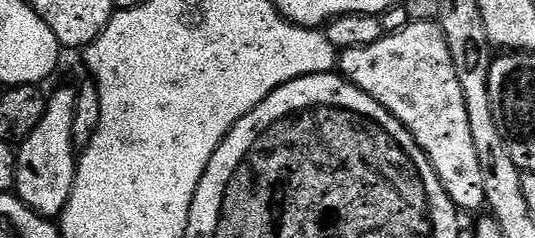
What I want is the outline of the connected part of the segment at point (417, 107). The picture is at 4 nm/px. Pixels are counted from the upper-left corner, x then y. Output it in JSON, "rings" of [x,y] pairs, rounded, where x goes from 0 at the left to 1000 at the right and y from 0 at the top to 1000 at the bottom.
{"rings":[[[766,88],[750,130],[720,143],[714,164],[701,172],[701,189],[665,197],[664,206],[636,218],[634,298],[652,345],[662,349],[671,374],[679,374],[679,391],[686,391],[686,408],[701,408],[701,424],[708,424],[708,441],[716,441],[716,458],[729,466],[764,546],[768,576],[785,609],[789,643],[806,676],[806,693],[813,710],[836,828],[843,828],[843,845],[854,874],[869,891],[901,882],[907,870],[903,710],[895,710],[895,655],[888,643],[888,592],[880,592],[880,508],[873,508],[873,424],[865,424],[865,374],[858,357],[858,324],[850,307],[850,256],[843,256],[843,206],[836,206],[836,155],[828,155],[824,118],[817,109],[815,92],[776,97]]]}

